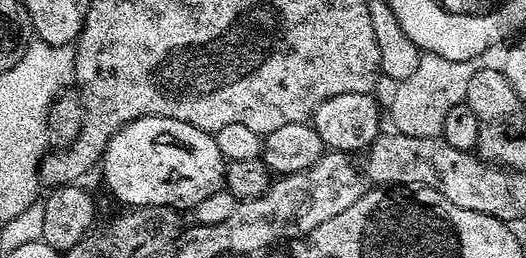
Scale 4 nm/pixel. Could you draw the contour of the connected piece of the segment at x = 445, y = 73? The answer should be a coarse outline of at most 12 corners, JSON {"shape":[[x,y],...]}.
{"shape":[[427,55],[400,83],[399,133],[441,137],[465,101],[473,63]]}

